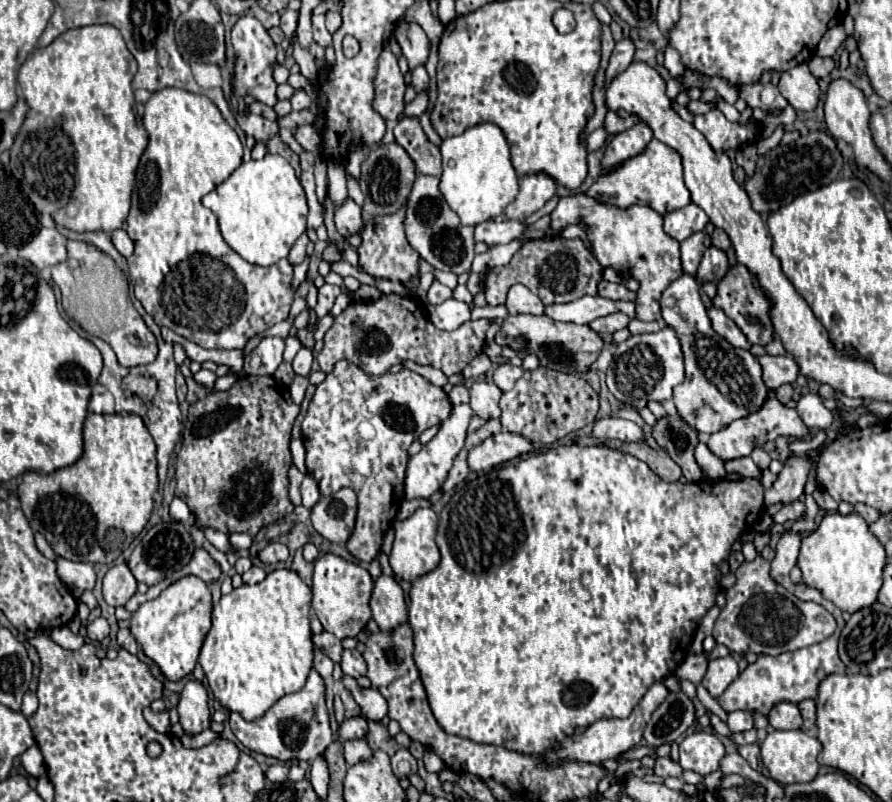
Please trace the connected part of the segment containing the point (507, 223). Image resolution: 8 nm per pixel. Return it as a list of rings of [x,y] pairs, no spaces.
[[[488,220],[474,228],[474,240],[486,242],[488,246],[508,244],[510,240],[520,238],[524,230],[524,224],[518,220]]]

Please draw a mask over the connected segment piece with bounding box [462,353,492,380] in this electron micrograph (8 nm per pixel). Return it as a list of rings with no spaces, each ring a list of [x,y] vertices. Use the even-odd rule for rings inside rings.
[[[484,353],[479,354],[463,371],[464,380],[467,378],[477,378],[492,367],[492,362]]]

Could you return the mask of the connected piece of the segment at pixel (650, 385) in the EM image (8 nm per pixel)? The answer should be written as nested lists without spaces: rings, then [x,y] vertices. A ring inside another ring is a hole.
[[[670,326],[654,332],[630,336],[626,342],[618,344],[614,360],[610,364],[610,374],[606,372],[608,390],[622,404],[634,408],[644,408],[650,400],[664,402],[672,398],[672,388],[684,380],[684,358],[680,342]]]

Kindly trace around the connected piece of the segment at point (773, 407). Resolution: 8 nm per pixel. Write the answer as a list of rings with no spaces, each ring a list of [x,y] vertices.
[[[768,390],[768,402],[764,402],[764,406],[760,406],[760,410],[756,410],[756,414],[748,414],[748,418],[740,418],[736,422],[732,422],[730,426],[726,426],[724,430],[712,434],[708,440],[708,448],[720,460],[734,460],[734,458],[750,456],[756,446],[760,446],[768,440],[776,440],[778,436],[802,438],[806,434],[808,434],[808,428],[802,424],[798,412],[794,408],[784,406],[776,398],[776,390]]]

